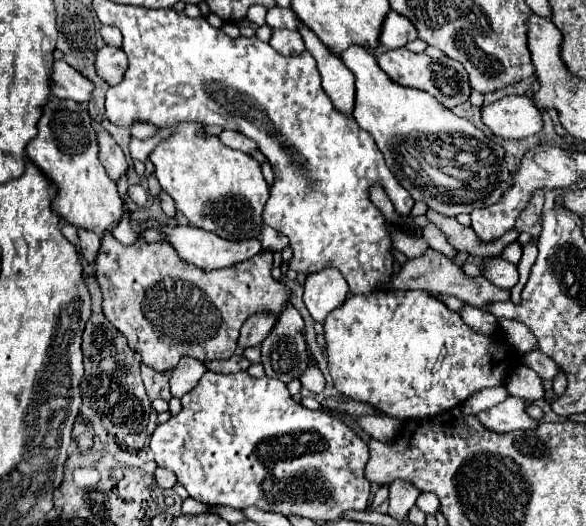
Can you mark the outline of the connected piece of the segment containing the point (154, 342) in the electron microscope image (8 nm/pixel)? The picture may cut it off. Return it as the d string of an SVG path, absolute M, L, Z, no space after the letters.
M106 233L96 255L96 279L104 295L104 315L108 321L126 335L128 345L142 357L142 363L156 371L172 371L180 357L196 357L200 361L228 359L236 353L238 335L242 323L260 311L272 311L280 315L290 301L290 291L282 281L274 281L270 275L272 253L260 251L248 261L236 263L218 271L204 271L178 259L178 253L168 243L146 243L142 237L134 245L122 245Z

